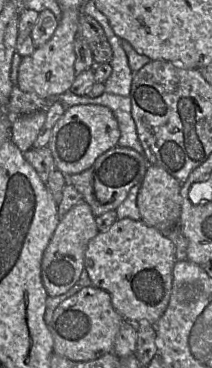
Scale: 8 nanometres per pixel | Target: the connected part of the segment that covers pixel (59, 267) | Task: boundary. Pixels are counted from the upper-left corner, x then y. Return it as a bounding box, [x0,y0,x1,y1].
[41,201,99,297]

